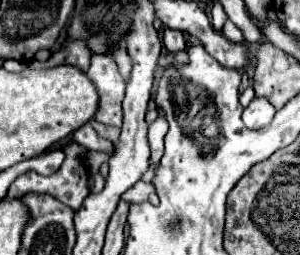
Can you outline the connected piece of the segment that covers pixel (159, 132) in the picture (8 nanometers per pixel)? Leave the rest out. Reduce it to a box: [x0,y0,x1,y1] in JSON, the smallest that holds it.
[147,113,167,165]

